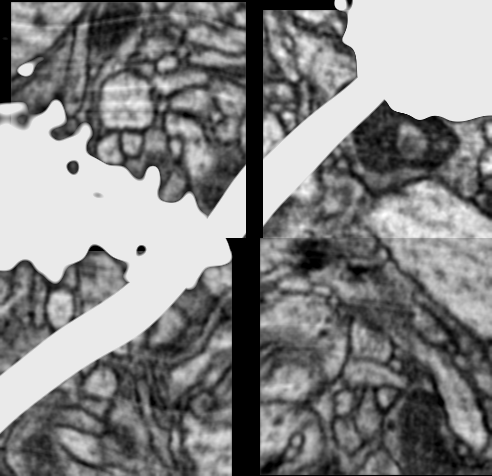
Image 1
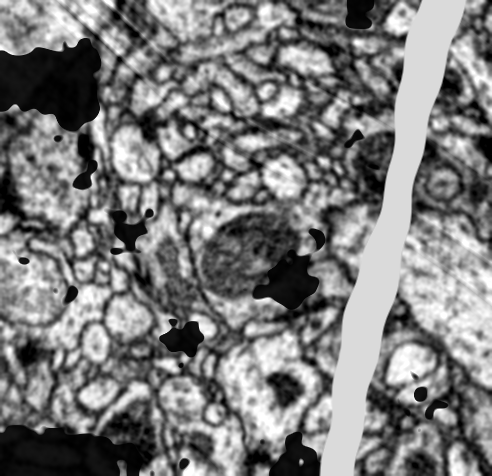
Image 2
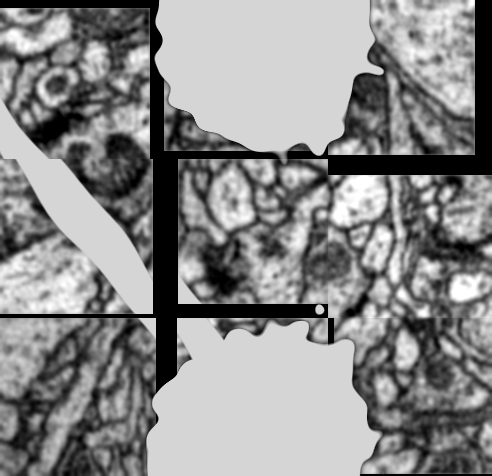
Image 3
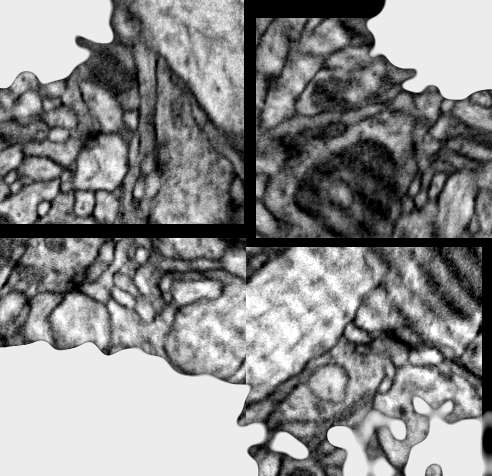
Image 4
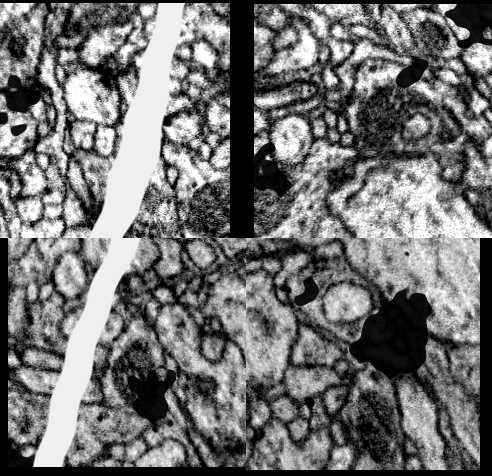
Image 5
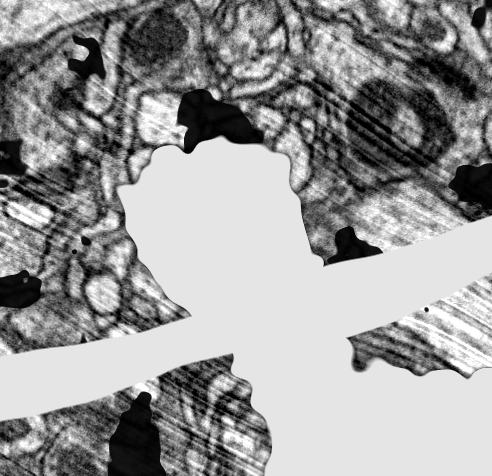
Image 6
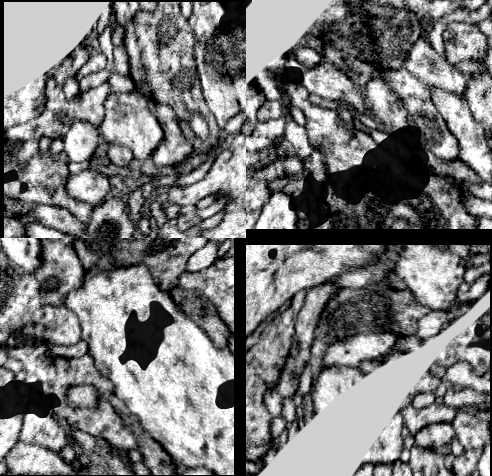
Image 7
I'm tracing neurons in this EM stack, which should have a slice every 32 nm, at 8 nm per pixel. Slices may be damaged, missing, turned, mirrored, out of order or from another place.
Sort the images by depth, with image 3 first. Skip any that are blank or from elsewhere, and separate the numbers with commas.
3, 6, 1, 7, 4, 5, 2

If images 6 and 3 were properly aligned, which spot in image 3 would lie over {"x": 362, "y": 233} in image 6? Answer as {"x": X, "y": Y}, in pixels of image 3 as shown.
{"x": 91, "y": 285}

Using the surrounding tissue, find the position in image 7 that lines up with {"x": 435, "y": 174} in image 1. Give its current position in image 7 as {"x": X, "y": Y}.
{"x": 144, "y": 265}

